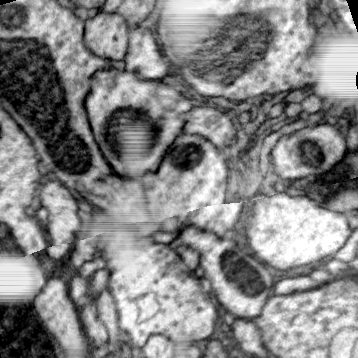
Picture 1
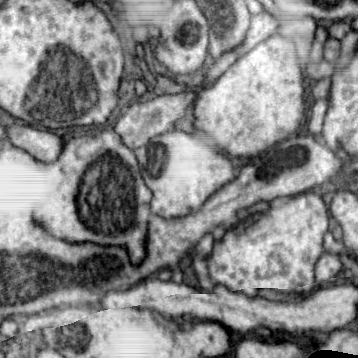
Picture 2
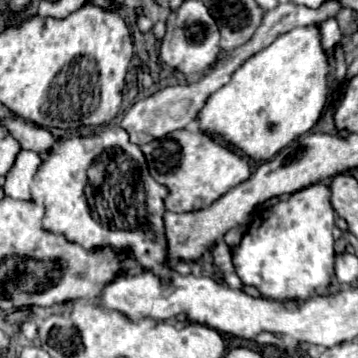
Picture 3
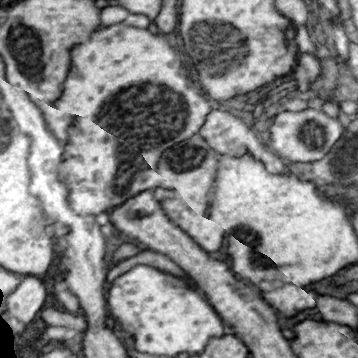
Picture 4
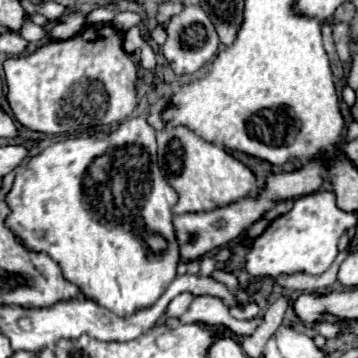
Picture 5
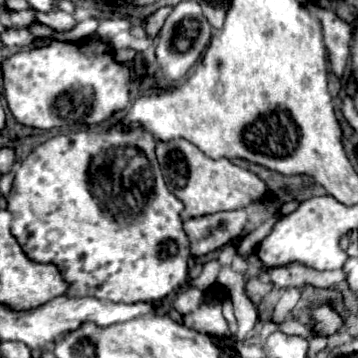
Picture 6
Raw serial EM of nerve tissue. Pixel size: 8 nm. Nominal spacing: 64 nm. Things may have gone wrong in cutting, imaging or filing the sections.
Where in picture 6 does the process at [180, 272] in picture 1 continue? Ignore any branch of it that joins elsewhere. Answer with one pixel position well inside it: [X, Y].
[312, 233]

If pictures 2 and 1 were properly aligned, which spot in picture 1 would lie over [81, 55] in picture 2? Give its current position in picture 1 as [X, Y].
[258, 55]

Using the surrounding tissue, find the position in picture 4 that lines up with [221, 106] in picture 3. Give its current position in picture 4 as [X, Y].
[250, 183]

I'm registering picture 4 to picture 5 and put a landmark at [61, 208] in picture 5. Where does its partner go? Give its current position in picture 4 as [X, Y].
[105, 78]

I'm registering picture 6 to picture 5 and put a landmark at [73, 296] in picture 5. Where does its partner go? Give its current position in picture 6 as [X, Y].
[74, 288]

